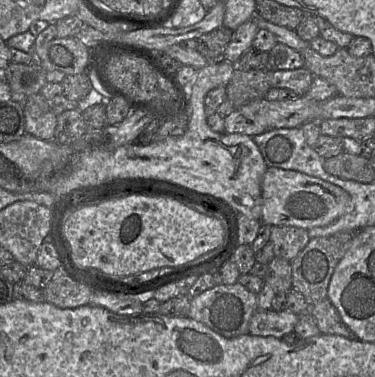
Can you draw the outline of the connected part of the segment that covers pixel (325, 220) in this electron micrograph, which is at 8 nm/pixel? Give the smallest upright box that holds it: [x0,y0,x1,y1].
[261,167,352,229]

